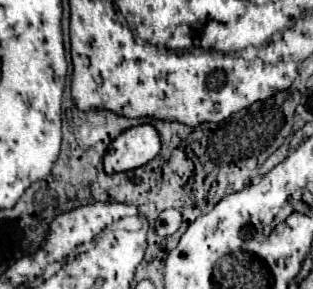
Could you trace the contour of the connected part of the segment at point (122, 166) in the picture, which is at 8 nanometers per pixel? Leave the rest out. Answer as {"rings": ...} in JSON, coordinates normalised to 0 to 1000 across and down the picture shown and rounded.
{"rings":[[[447,429],[396,450],[332,533],[332,588],[345,602],[428,588],[460,574],[511,526],[511,464],[486,429]]]}

